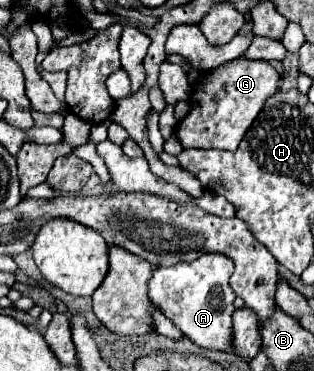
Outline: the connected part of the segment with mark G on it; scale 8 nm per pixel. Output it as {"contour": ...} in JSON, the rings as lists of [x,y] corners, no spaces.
{"contour":[[[241,54],[235,60],[203,72],[199,82],[191,86],[191,110],[181,122],[177,122],[175,136],[183,148],[237,150],[247,128],[261,112],[267,98],[279,90],[281,76],[267,60],[249,60],[245,54]]]}

